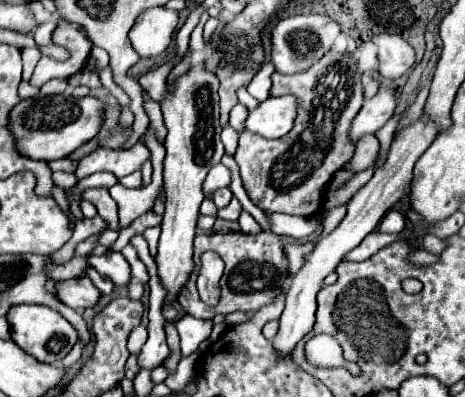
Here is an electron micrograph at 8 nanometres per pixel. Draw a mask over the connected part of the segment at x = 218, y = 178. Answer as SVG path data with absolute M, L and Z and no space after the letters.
M219 162L219 164L215 164L215 168L209 170L209 174L207 174L205 182L203 182L203 192L209 198L213 190L229 186L229 184L231 184L231 170Z

